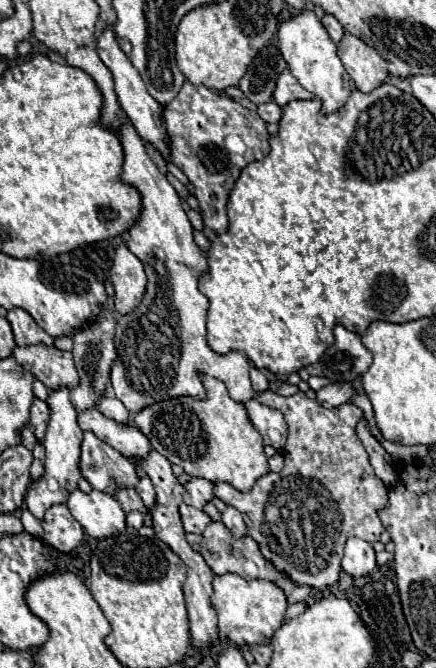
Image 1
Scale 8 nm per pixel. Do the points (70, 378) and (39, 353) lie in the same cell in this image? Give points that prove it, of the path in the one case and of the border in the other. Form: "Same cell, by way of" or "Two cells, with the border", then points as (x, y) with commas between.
Same cell, by way of (55, 367)

